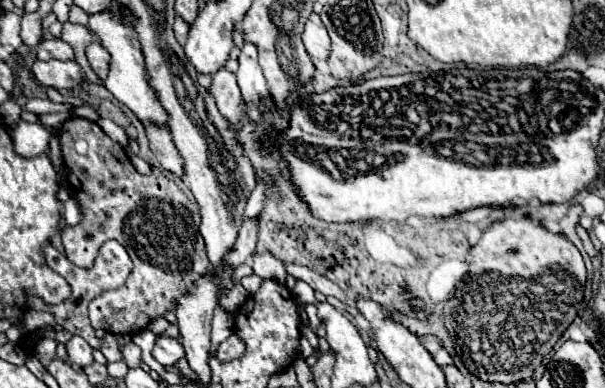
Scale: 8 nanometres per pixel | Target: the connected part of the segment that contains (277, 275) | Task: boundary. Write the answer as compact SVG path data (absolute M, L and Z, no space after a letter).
M270 253L255 254L252 268L254 274L262 277L262 279L272 279L280 284L286 281L288 275L283 263Z

